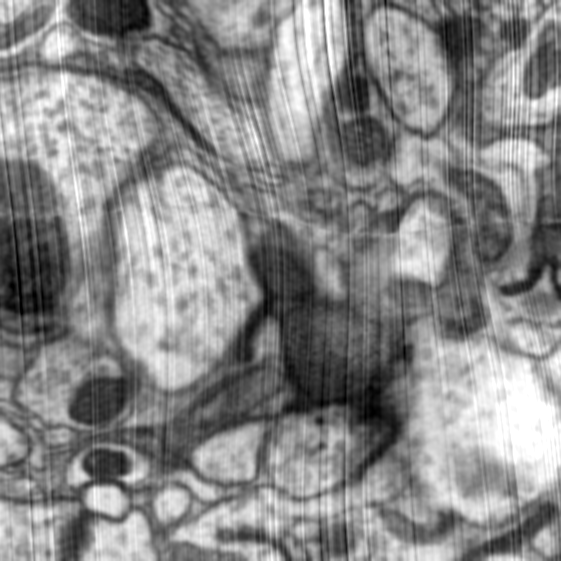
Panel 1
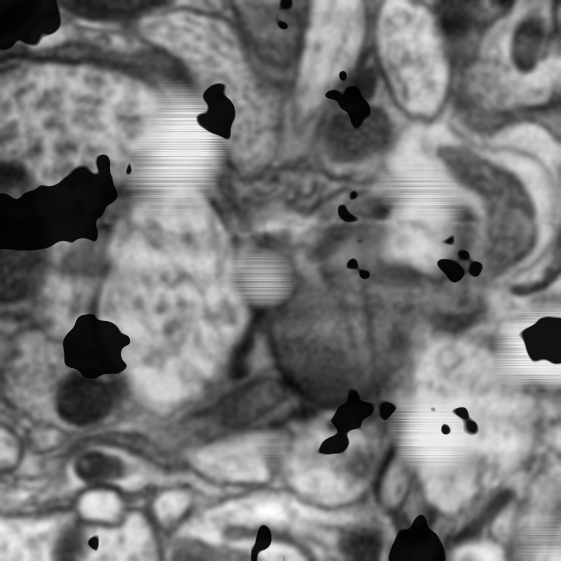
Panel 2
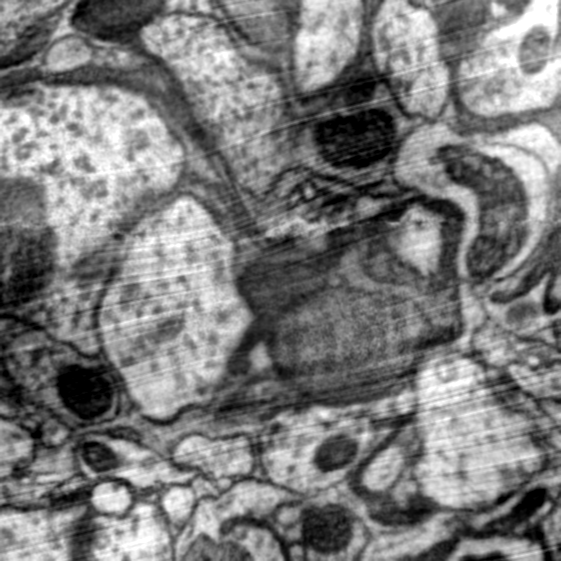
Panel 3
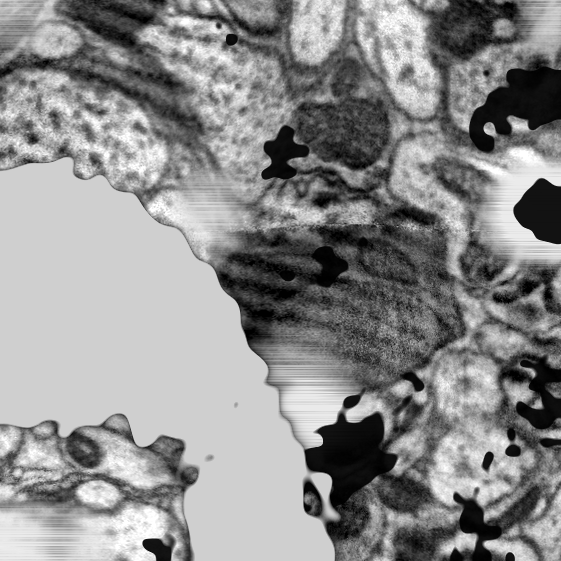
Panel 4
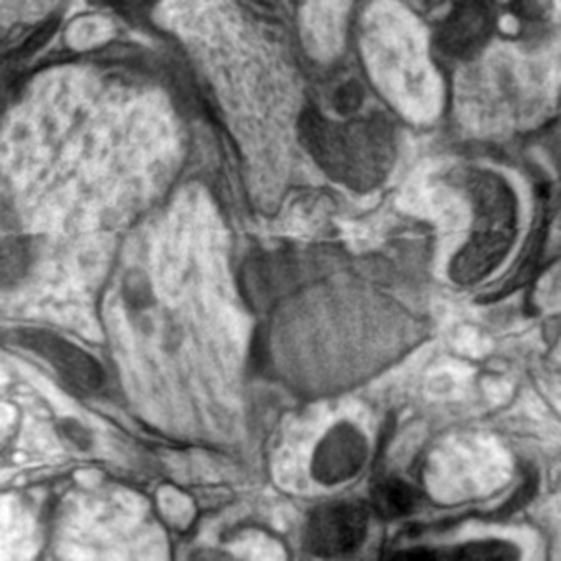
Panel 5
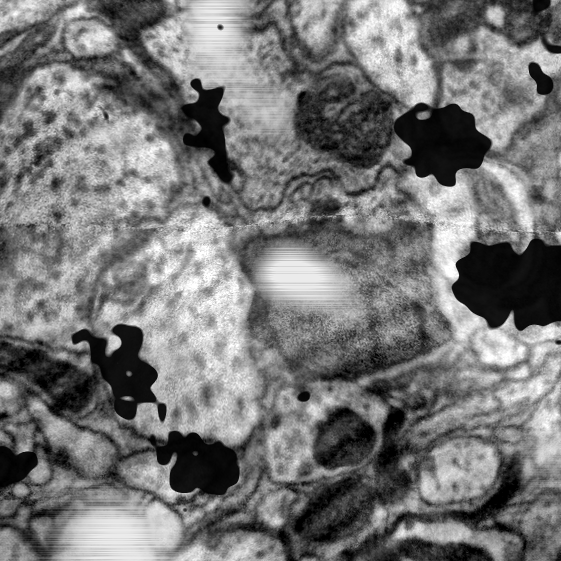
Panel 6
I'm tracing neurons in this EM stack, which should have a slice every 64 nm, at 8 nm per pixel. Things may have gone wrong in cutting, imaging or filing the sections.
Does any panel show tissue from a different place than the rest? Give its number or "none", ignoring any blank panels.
none

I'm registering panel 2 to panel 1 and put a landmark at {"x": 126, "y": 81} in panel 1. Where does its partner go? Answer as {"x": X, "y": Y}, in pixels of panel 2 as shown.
{"x": 135, "y": 64}

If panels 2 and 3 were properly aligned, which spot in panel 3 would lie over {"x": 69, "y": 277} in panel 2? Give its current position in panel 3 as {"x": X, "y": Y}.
{"x": 78, "y": 282}

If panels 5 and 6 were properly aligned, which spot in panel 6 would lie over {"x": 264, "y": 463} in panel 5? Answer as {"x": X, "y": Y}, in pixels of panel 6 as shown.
{"x": 258, "y": 451}

